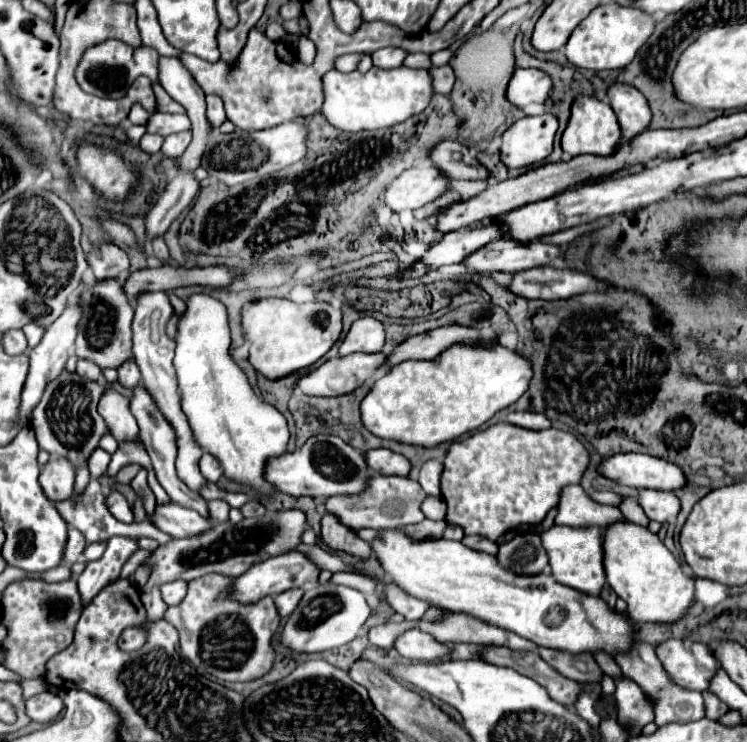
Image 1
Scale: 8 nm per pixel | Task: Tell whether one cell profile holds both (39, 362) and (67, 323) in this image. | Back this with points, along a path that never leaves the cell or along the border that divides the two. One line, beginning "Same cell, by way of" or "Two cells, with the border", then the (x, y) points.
Same cell, by way of (49, 343)

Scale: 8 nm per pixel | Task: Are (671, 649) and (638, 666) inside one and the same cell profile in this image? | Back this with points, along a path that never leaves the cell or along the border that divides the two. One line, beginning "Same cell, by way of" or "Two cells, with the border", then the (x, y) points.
Two cells, with the border (655, 649), (660, 662), (676, 684), (679, 684), (682, 688), (697, 690), (702, 693)

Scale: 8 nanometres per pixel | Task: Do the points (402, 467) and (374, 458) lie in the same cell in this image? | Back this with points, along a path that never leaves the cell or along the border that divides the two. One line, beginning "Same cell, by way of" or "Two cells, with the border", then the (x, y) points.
Same cell, by way of (388, 467)

